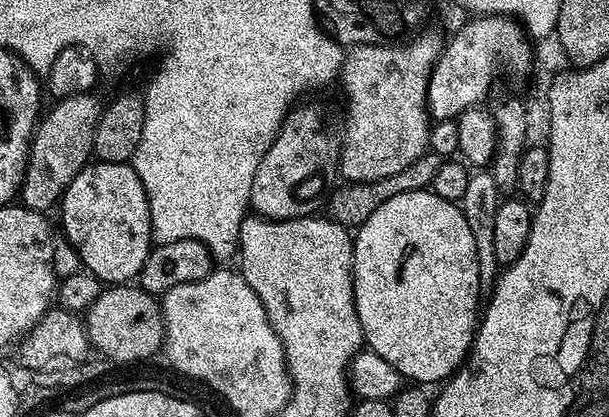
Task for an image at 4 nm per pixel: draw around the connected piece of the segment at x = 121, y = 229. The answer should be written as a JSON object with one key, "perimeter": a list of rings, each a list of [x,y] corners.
{"perimeter":[[[87,163],[62,194],[61,211],[61,234],[80,253],[87,272],[106,285],[126,285],[137,280],[150,252],[152,236],[148,197],[130,163]]]}

